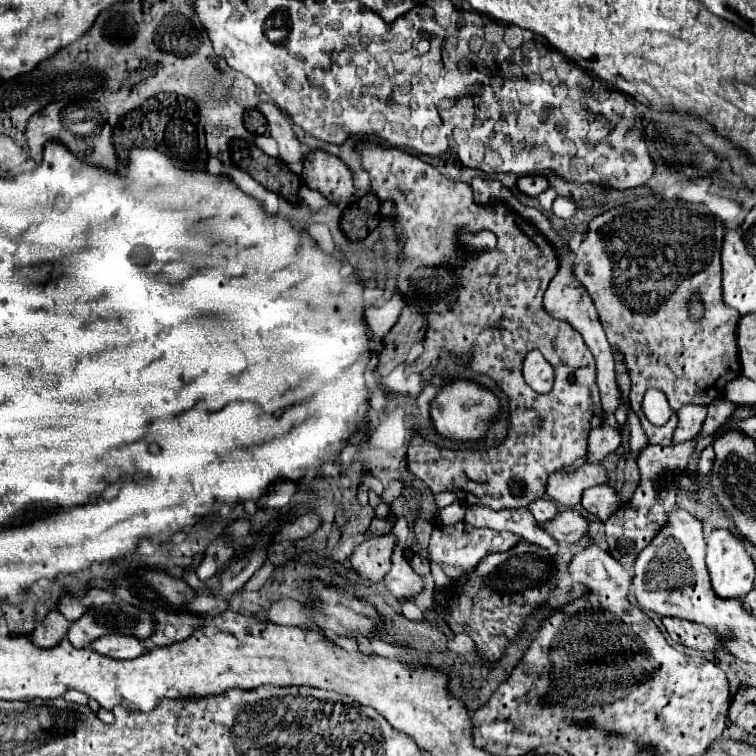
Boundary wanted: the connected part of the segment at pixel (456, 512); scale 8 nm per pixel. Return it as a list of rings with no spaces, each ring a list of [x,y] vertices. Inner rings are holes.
[[[460,501],[440,509],[440,513],[438,513],[438,521],[444,523],[444,525],[454,525],[454,523],[458,523],[462,519],[464,519],[464,505]]]

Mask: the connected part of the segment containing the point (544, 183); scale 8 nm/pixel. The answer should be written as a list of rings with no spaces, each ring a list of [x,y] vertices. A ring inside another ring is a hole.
[[[525,175],[518,178],[517,188],[529,197],[537,197],[548,188],[548,179],[544,175]]]

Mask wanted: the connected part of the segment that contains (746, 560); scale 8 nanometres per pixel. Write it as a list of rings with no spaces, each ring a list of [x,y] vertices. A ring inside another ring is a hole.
[[[716,533],[706,539],[706,567],[712,591],[720,599],[742,599],[752,591],[754,563],[746,547],[732,533]]]

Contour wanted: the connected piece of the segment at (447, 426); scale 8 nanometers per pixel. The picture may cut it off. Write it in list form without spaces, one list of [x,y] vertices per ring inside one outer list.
[[[454,381],[440,385],[436,397],[430,403],[430,417],[436,431],[454,441],[478,441],[486,435],[490,417],[498,415],[498,399],[490,391],[478,387],[476,383]]]

